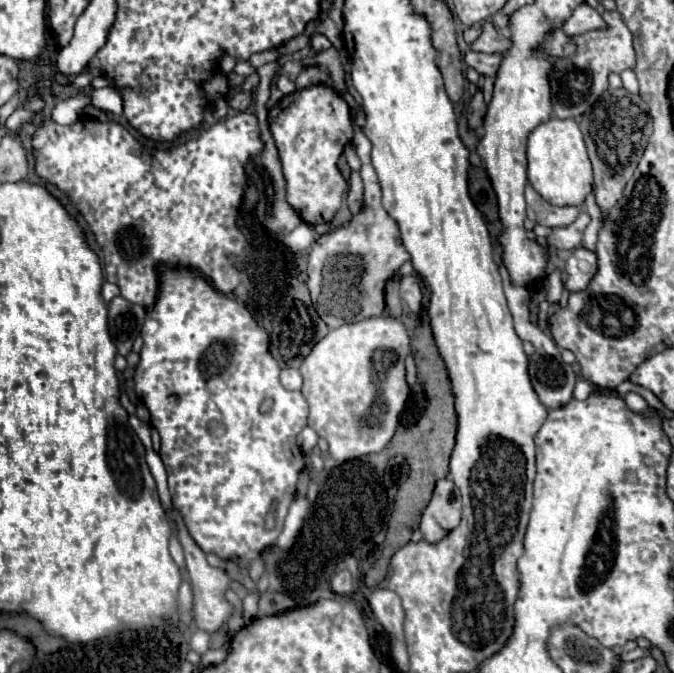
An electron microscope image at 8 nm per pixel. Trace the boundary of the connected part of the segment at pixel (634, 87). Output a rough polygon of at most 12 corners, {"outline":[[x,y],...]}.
{"outline":[[624,70],[622,82],[628,92],[638,92],[638,78],[634,70]]}

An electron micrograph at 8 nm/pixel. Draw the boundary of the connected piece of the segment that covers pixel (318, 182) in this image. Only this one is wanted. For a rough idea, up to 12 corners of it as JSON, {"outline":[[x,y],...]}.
{"outline":[[330,86],[284,96],[268,126],[286,200],[312,226],[348,190],[336,162],[354,136]]}

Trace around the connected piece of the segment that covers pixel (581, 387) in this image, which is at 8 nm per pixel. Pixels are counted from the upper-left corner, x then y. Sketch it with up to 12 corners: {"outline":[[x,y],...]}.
{"outline":[[578,380],[574,388],[576,400],[586,400],[594,392],[588,380]]}

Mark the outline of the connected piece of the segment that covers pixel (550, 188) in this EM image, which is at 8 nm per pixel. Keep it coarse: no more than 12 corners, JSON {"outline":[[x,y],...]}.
{"outline":[[578,122],[528,136],[528,180],[556,206],[582,206],[592,166]]}

